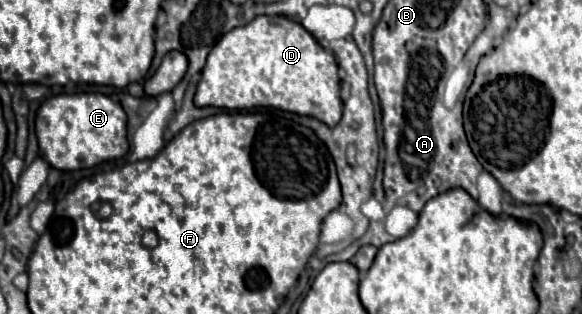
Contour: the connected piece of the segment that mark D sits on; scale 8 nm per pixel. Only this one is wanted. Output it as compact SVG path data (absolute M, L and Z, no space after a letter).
M256 16L250 24L230 30L218 40L218 46L208 54L206 66L202 70L202 80L198 84L194 104L198 108L214 106L226 110L254 110L254 108L278 108L298 116L310 116L326 126L334 128L342 118L340 100L340 74L332 52L324 50L300 22L282 16Z

